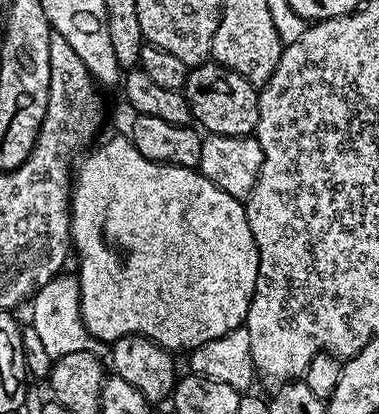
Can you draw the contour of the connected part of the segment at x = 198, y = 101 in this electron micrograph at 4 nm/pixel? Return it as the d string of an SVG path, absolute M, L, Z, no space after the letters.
M214 62L197 64L188 71L187 82L181 91L191 107L192 121L204 133L212 136L250 136L254 133L259 117L259 93L256 85L241 78L241 74Z

